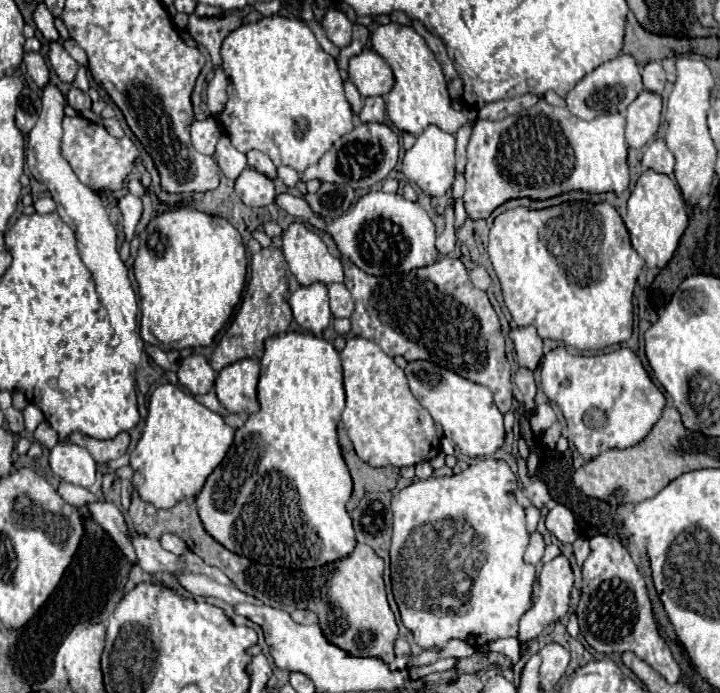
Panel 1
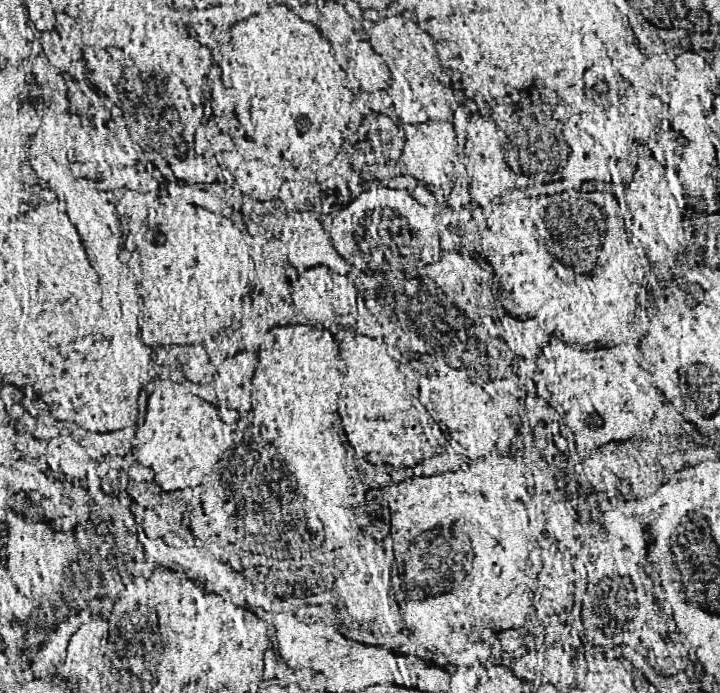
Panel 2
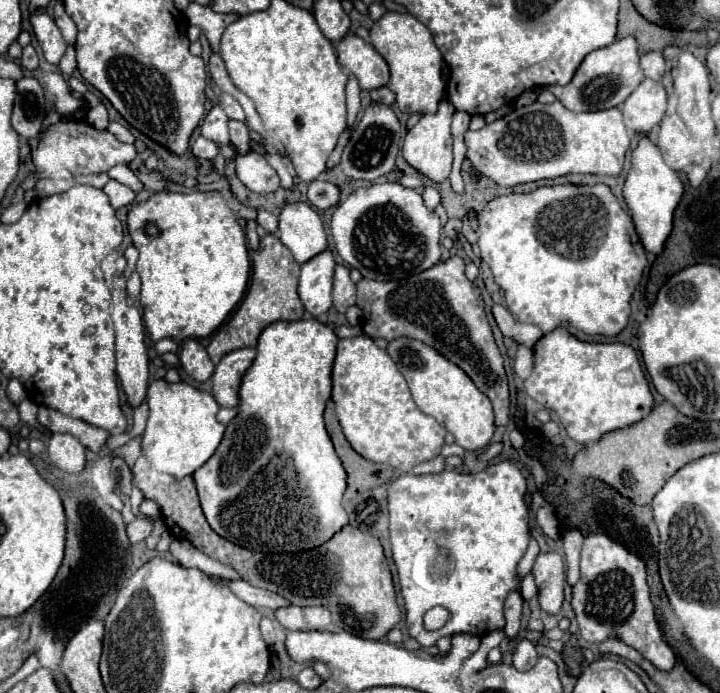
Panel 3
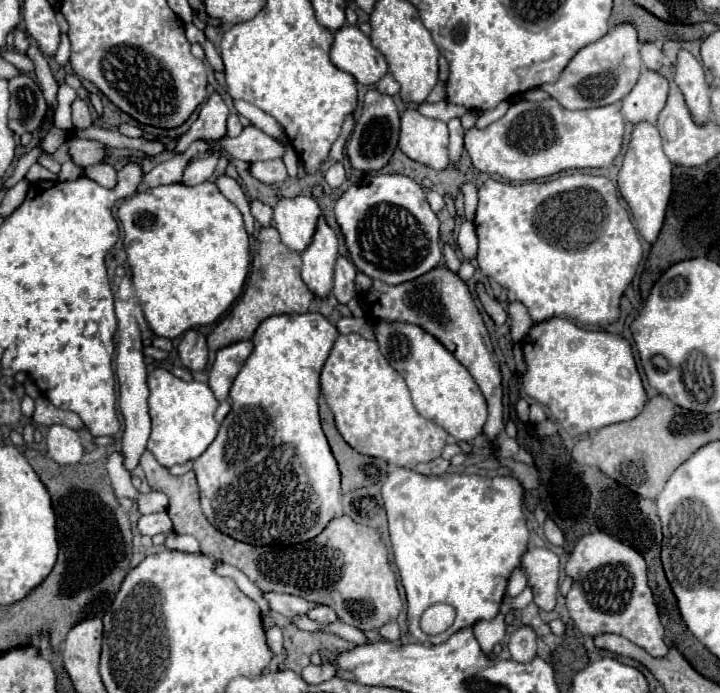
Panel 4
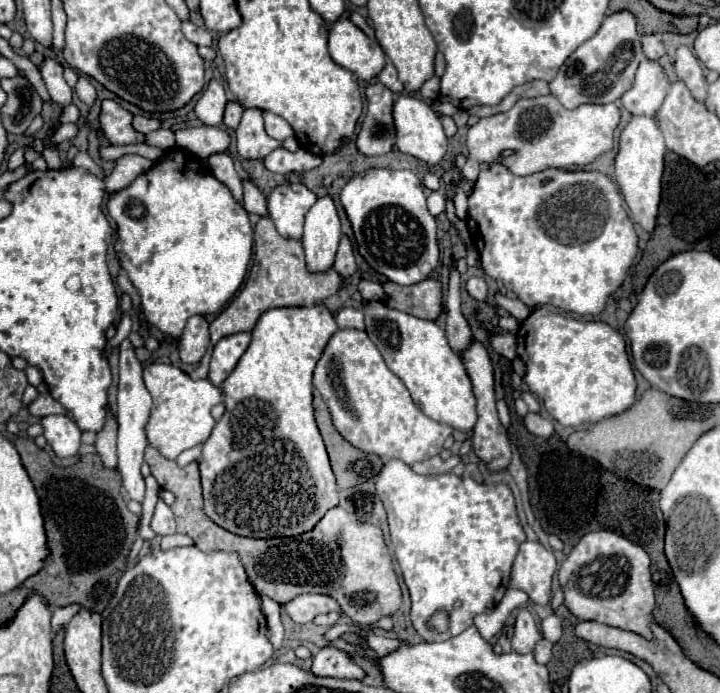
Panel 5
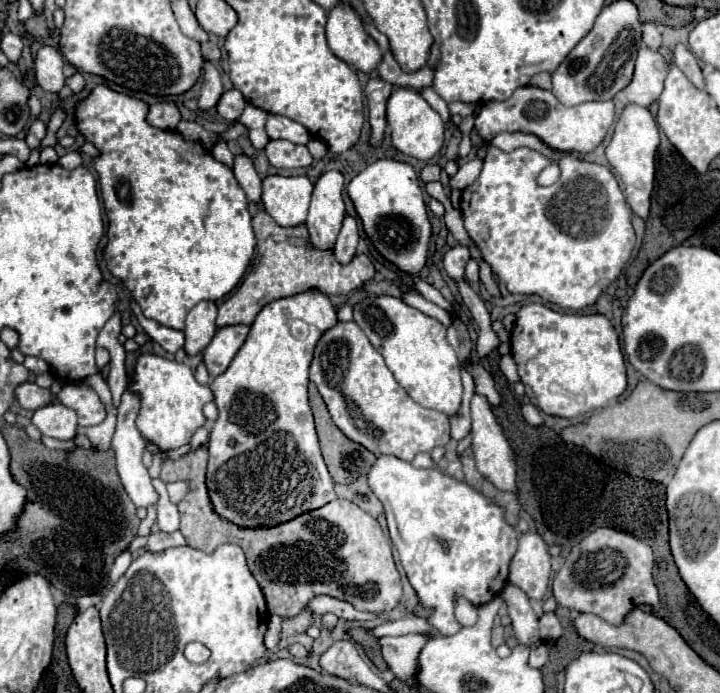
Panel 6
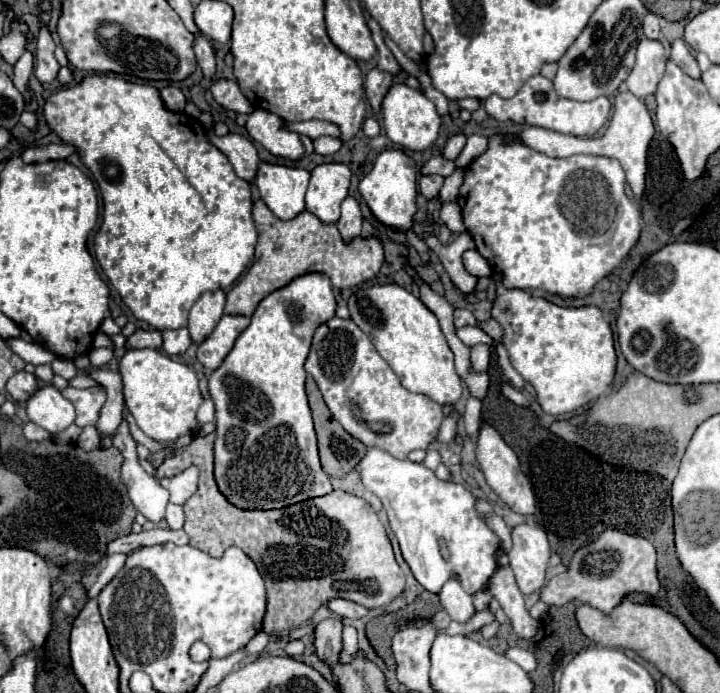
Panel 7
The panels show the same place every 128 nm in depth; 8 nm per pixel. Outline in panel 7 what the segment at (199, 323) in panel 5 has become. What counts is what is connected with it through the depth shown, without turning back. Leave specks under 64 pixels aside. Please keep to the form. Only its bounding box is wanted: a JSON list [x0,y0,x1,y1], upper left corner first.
[188,290,226,342]

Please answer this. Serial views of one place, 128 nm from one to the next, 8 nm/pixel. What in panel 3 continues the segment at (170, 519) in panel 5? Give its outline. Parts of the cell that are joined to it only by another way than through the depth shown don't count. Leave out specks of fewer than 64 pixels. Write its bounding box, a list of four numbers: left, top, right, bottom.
[128,518,154,542]

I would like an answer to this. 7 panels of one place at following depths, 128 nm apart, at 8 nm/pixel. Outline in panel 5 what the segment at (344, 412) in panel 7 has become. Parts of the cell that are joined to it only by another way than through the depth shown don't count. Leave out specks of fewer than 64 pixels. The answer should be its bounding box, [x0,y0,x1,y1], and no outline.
[314,328,454,464]

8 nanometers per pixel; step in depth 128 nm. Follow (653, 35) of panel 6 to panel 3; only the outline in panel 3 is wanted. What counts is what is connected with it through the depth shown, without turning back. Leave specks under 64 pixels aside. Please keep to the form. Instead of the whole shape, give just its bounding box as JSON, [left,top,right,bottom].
[640,50,666,80]

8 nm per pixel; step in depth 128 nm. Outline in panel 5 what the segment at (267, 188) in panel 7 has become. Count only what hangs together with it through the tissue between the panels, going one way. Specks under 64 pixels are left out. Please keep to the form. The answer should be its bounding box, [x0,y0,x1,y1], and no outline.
[268,182,316,238]

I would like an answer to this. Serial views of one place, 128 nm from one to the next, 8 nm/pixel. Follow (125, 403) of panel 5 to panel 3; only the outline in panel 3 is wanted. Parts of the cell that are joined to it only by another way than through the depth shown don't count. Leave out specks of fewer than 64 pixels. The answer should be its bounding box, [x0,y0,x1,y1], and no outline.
[112,292,148,408]

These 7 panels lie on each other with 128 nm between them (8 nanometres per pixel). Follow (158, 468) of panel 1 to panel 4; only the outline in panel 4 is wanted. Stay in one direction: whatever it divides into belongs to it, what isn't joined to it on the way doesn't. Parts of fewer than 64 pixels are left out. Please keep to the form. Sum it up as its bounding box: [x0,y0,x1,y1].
[148,370,220,468]

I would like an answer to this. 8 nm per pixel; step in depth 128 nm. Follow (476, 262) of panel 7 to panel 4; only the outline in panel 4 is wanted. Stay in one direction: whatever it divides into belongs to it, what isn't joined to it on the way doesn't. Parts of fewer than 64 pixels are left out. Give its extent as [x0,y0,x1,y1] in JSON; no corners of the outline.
[478,292,506,326]

